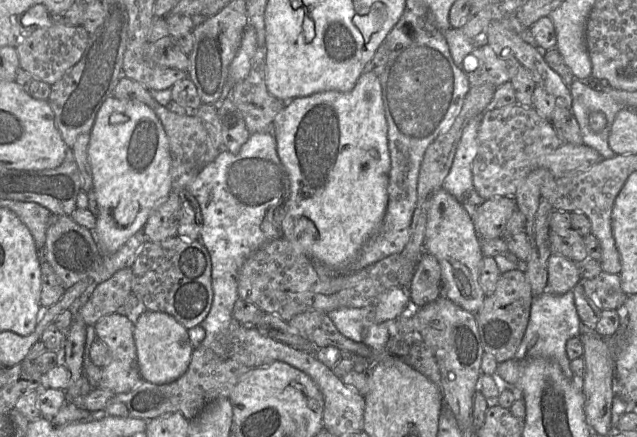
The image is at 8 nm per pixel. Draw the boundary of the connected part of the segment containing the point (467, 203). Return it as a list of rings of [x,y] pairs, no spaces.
[[[483,114],[473,117],[465,126],[450,171],[442,188],[453,195],[465,207],[474,208],[485,199],[474,189],[472,162],[478,152],[477,135]]]

